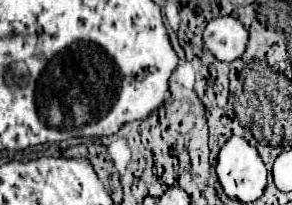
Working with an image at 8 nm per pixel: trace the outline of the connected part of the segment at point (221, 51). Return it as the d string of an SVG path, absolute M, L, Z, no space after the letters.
M220 16L208 22L204 30L204 46L222 62L240 58L248 44L248 30L234 16Z

